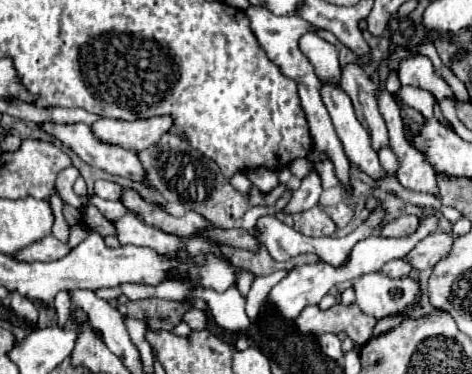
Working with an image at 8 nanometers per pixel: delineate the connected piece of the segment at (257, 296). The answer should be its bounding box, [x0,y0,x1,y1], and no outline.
[247,269,291,324]

